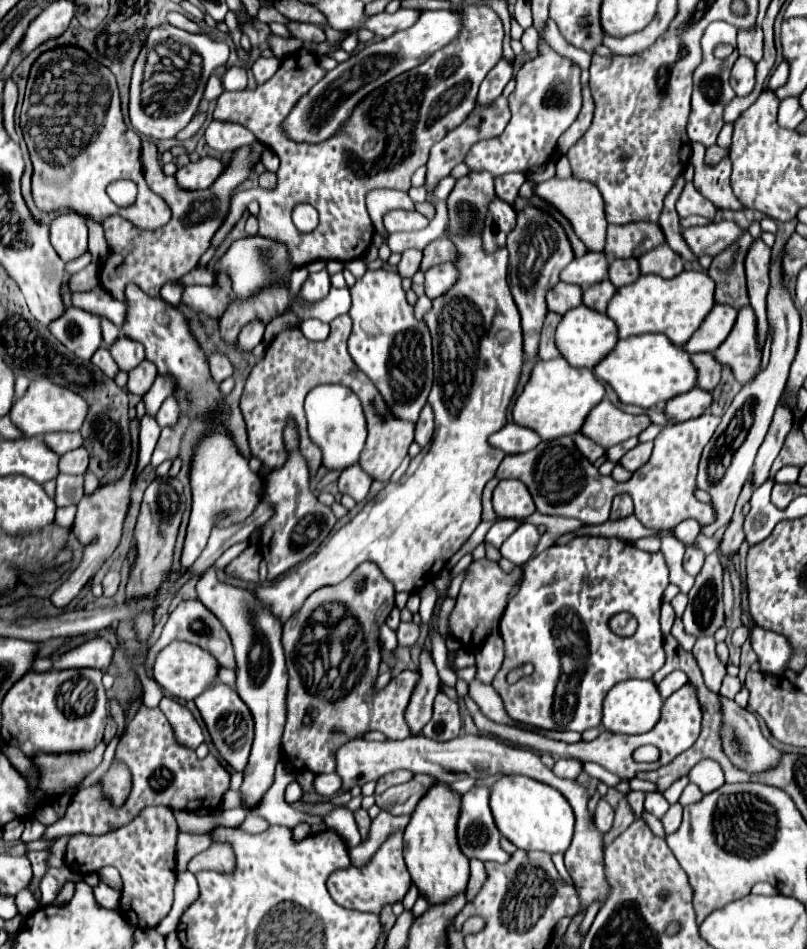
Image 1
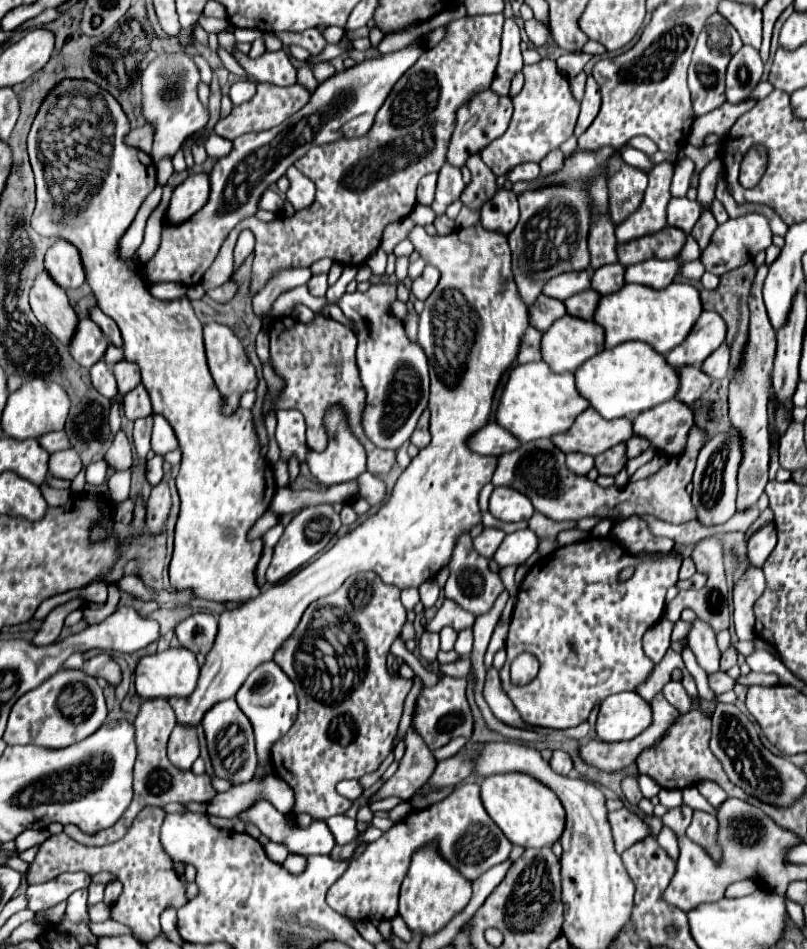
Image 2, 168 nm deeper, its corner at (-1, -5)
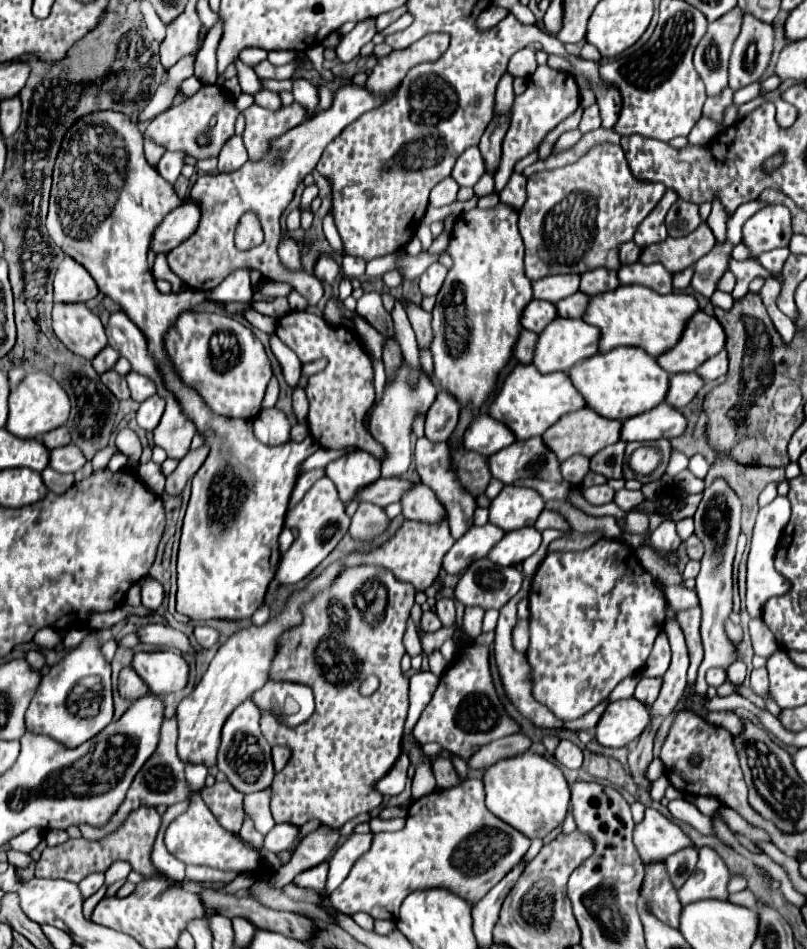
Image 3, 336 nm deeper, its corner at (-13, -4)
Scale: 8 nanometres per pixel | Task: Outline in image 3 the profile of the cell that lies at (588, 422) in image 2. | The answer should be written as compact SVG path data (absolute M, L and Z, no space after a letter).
M581 408L581 410L575 410L573 414L565 414L565 418L561 418L561 422L551 426L541 438L543 438L545 446L549 446L549 450L553 450L553 454L557 454L559 462L563 462L573 454L583 454L583 456L591 458L605 446L615 444L619 440L619 436L621 436L619 420L607 420L589 408Z

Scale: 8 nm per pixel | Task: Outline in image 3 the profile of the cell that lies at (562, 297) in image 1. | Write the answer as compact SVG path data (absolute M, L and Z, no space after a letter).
M531 300L529 306L525 306L523 316L521 316L521 326L525 330L533 330L533 332L541 332L551 320L555 320L557 312L555 306L551 302L545 300Z

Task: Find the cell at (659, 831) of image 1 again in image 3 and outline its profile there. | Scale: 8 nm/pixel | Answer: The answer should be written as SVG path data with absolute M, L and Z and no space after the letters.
M665 774L661 776L661 778L657 778L653 784L651 784L651 798L655 800L655 802L659 802L661 798L663 798L663 794L665 794L665 788L669 786L669 778L665 778Z

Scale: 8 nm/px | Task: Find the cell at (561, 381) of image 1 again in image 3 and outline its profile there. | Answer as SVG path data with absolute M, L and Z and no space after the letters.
M519 364L507 374L507 378L503 380L501 388L497 390L493 402L489 404L487 412L495 420L509 426L509 430L515 434L517 440L527 440L533 436L541 436L563 414L581 410L583 406L585 406L583 396L571 384L571 380L565 372L541 374L533 368L533 364Z

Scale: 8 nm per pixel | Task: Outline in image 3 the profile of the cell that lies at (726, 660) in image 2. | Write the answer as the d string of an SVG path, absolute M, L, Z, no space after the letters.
M733 662L733 664L729 666L727 674L729 674L729 680L731 680L733 684L743 684L743 680L745 680L745 676L747 676L747 668L745 668L743 662Z

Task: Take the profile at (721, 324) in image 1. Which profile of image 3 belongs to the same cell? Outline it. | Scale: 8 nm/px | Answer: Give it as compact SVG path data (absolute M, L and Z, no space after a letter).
M699 310L685 324L685 330L677 346L657 356L657 362L669 374L695 372L705 360L721 352L723 346L725 346L723 326L717 322L715 316L709 316Z

